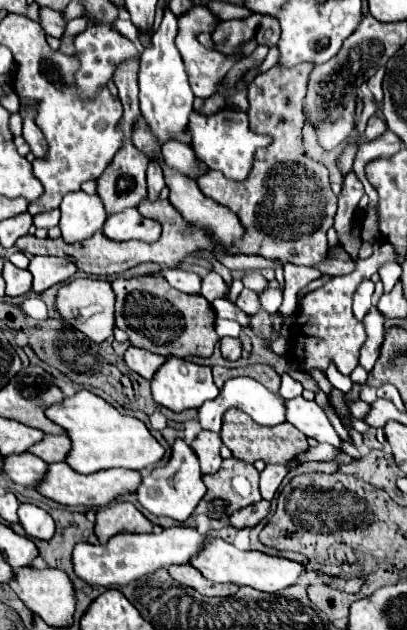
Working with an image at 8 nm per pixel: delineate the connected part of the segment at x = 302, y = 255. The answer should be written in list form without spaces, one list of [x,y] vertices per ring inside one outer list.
[[[302,62],[292,68],[276,64],[250,82],[250,128],[258,134],[270,136],[272,142],[266,148],[258,148],[254,168],[250,178],[246,178],[246,184],[234,184],[214,170],[198,178],[202,194],[232,208],[246,228],[246,236],[232,246],[232,254],[262,254],[266,258],[278,258],[312,268],[328,256],[330,244],[326,232],[334,224],[336,196],[330,190],[328,170],[302,154],[300,146],[304,126],[302,104],[312,68],[314,64],[310,62]]]

